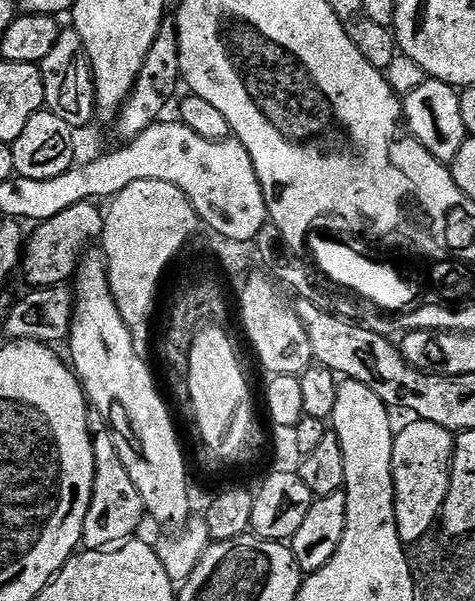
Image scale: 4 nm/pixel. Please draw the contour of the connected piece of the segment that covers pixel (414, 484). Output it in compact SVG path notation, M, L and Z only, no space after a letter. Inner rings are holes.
M410 420L410 425L405 425L396 430L393 438L393 498L395 499L395 523L399 531L401 544L411 547L415 542L430 536L438 524L441 508L447 499L449 480L451 479L450 465L453 463L453 446L455 437L452 432L439 423Z

